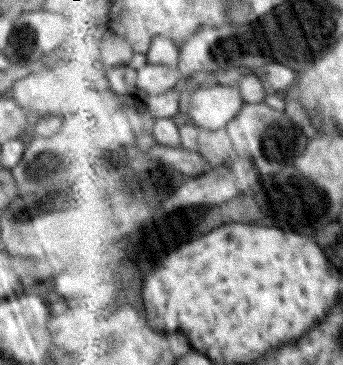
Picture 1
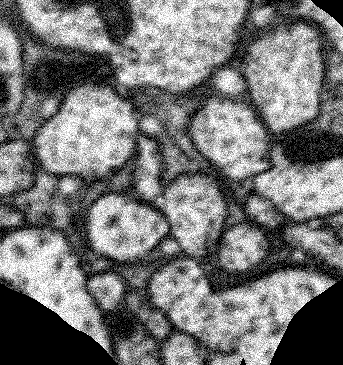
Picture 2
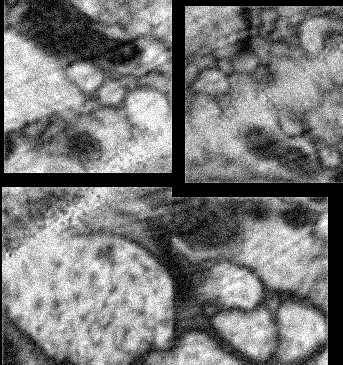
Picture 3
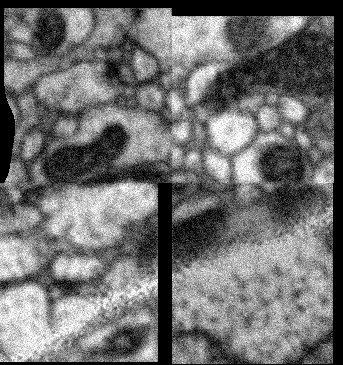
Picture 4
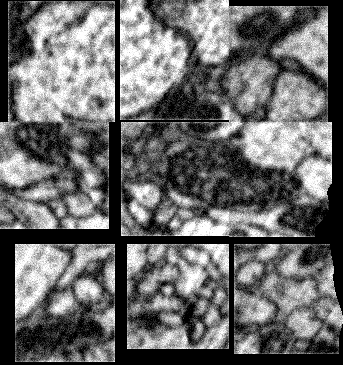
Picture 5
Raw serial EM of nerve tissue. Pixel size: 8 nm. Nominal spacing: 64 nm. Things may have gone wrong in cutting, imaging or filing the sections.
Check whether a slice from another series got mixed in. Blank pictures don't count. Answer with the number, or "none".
2

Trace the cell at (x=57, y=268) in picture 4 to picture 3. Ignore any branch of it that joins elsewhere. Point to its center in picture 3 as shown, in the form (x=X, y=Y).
(x=226, y=286)

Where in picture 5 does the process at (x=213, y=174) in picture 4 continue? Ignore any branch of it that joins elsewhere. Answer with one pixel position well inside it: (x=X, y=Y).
(x=78, y=204)

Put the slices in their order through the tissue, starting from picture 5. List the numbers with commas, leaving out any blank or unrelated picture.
5, 3, 1, 4

